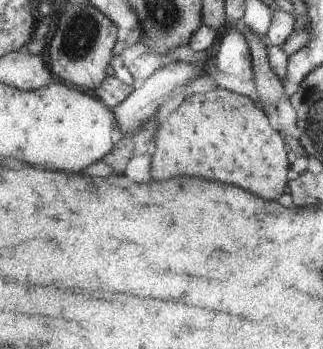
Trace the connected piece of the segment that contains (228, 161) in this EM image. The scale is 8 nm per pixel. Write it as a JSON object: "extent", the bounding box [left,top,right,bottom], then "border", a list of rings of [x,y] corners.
{"extent":[151,89,289,200],"border":[[[211,89],[205,93],[193,93],[173,110],[175,112],[157,130],[151,168],[157,180],[199,176],[243,186],[267,200],[277,200],[289,190],[288,142],[271,126],[263,108],[251,98],[226,89]]]}

